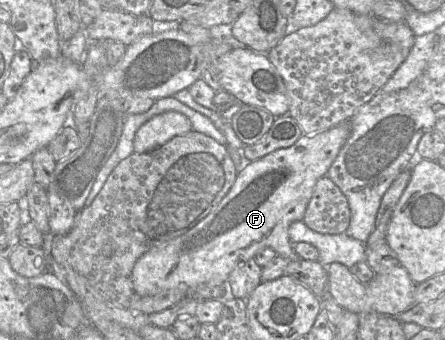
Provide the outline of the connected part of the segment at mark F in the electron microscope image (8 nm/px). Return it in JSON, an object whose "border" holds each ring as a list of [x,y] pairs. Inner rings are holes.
{"border":[[[341,123],[317,134],[302,135],[288,148],[278,149],[260,159],[245,162],[228,193],[204,219],[186,233],[157,249],[152,249],[136,261],[131,277],[134,291],[139,296],[152,296],[175,288],[227,283],[232,270],[240,262],[254,258],[262,248],[271,248],[286,260],[300,259],[289,239],[289,227],[293,222],[303,220],[317,181],[327,175],[350,132],[349,123]]]}

